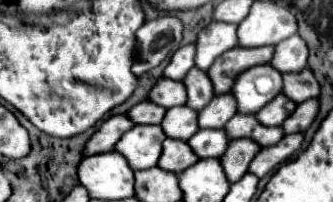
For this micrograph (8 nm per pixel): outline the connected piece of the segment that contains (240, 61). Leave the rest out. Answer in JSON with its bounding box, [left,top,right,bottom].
[207,47,273,95]

